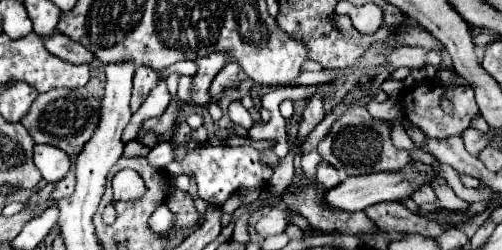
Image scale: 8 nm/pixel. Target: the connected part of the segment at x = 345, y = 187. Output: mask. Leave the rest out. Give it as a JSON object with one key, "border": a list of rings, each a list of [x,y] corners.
{"border":[[[409,163],[407,167],[403,167],[399,173],[371,173],[371,175],[361,175],[361,177],[347,177],[345,181],[341,181],[339,185],[335,185],[333,189],[327,189],[327,197],[323,201],[327,201],[327,205],[335,207],[335,209],[343,209],[343,211],[363,211],[369,205],[375,203],[383,203],[383,201],[401,201],[405,197],[411,197],[411,193],[429,183],[433,179],[433,169],[431,165],[423,165],[423,163]]]}

